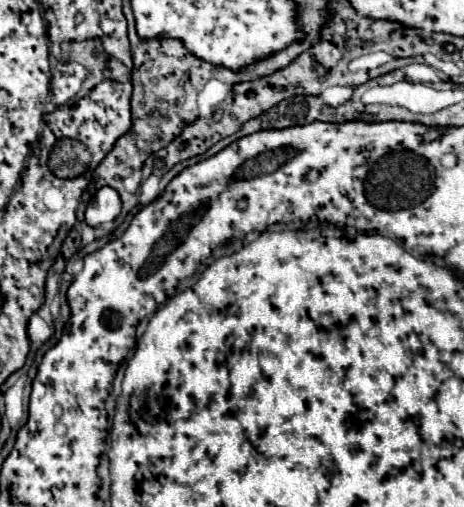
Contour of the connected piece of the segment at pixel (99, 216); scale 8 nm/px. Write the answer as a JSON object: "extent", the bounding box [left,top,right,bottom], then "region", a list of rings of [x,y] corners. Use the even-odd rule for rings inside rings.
{"extent":[85,186,121,226],"region":[[[103,186],[95,192],[95,198],[87,204],[85,220],[89,226],[101,226],[105,222],[113,222],[121,212],[121,198],[115,188]]]}

